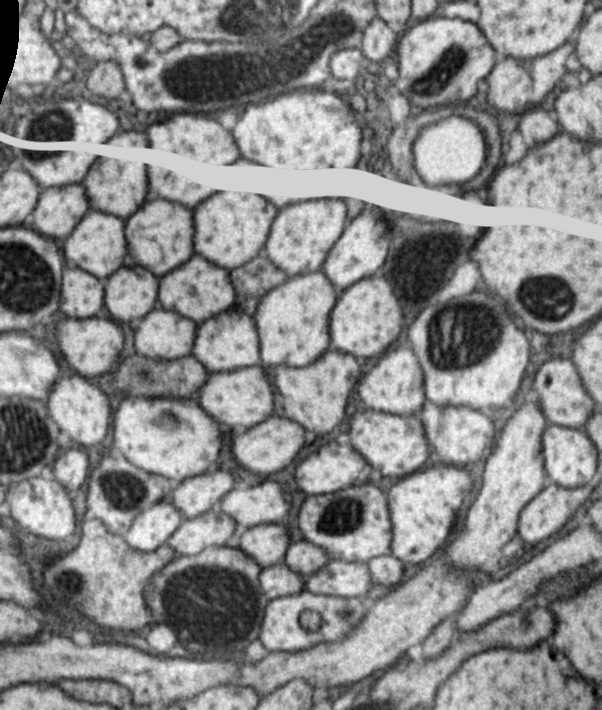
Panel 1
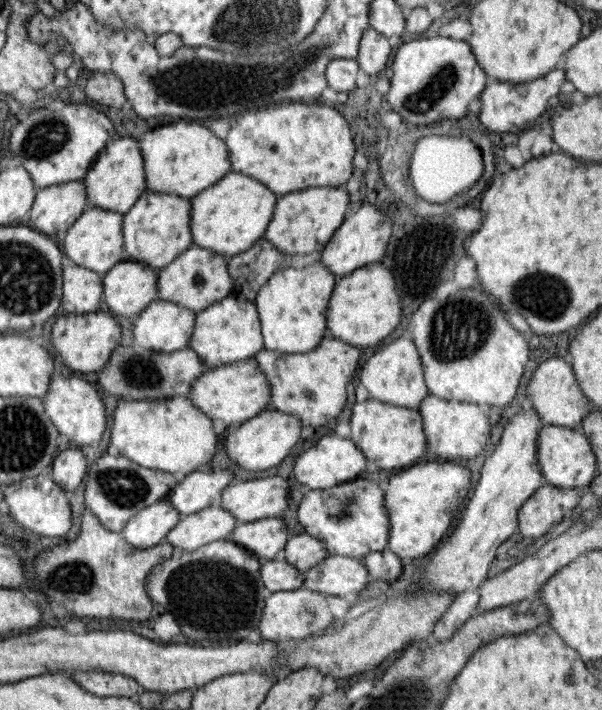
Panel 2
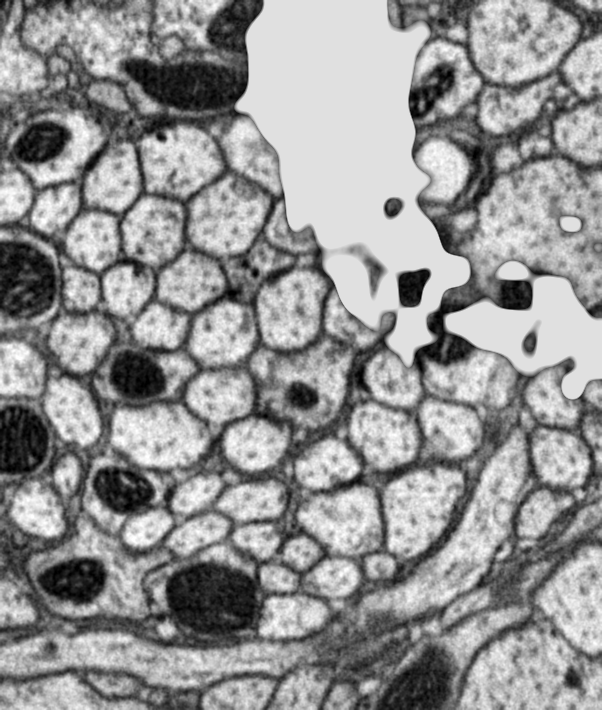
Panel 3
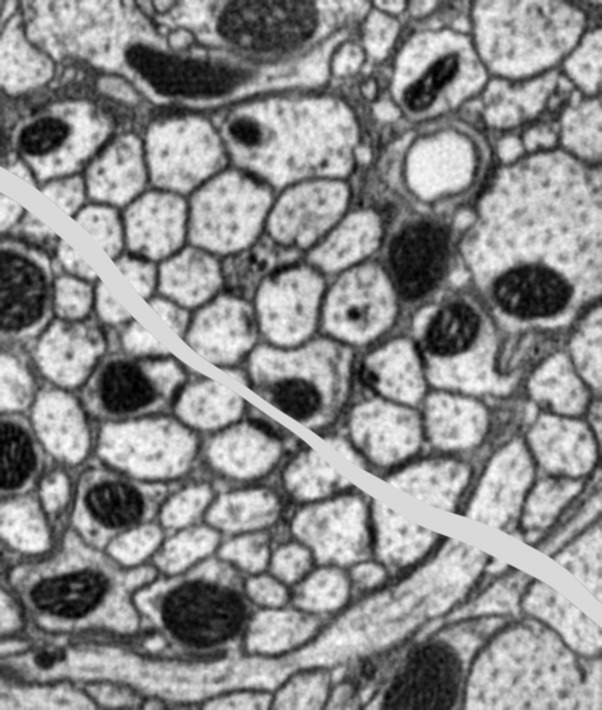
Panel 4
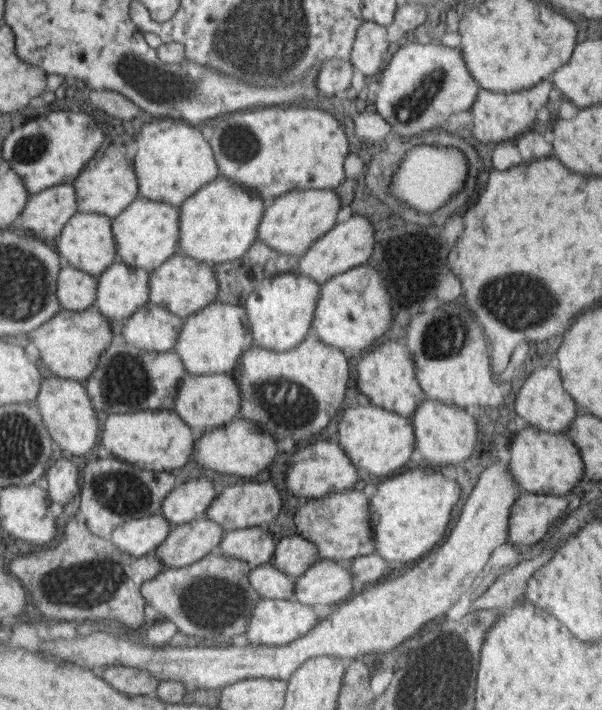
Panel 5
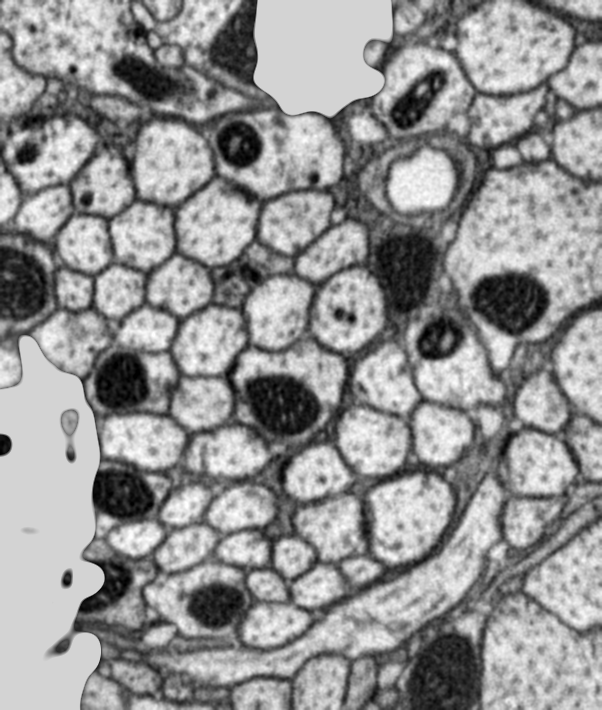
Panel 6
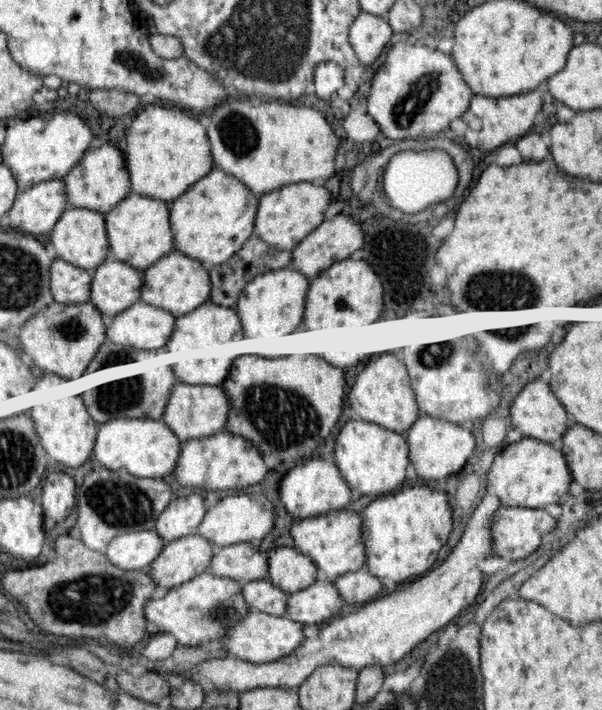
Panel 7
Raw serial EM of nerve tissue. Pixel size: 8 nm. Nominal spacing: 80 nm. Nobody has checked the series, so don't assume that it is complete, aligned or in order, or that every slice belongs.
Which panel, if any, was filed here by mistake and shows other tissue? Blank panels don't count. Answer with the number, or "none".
none

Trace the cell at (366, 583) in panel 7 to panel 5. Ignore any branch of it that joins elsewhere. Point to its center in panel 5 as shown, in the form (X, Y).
(371, 569)

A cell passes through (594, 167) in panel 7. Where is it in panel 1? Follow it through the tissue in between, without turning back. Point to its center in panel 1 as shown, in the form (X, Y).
(600, 111)

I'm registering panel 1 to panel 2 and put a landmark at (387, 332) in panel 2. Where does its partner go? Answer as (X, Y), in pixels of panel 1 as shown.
(384, 344)

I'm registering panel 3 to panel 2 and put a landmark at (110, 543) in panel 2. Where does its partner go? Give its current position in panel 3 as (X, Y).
(110, 543)

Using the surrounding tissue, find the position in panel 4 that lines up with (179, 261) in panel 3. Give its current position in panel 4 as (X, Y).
(184, 254)

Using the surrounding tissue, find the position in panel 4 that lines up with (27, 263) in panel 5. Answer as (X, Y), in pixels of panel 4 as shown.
(21, 272)

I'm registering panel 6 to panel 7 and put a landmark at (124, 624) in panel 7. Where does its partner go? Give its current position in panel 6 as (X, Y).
(123, 612)

